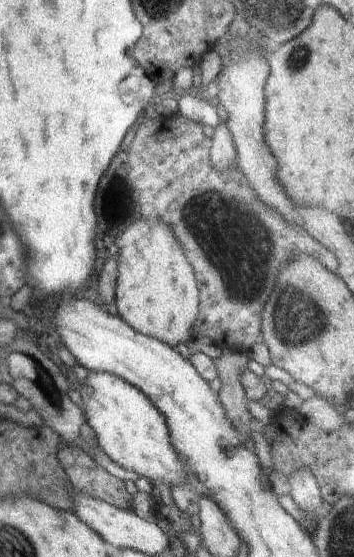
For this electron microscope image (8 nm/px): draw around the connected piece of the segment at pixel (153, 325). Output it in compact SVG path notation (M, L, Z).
M154 215L150 219L141 216L122 233L118 233L115 241L119 250L114 303L119 317L132 329L160 342L166 342L169 347L174 348L180 340L186 341L188 335L192 334L191 326L199 313L199 289L194 269L188 263L178 241L174 239L170 227L158 221Z

